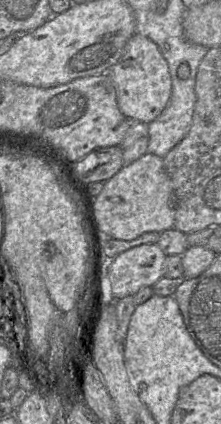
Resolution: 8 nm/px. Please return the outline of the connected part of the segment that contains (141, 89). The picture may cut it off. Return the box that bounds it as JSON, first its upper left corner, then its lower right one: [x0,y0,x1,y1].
[107,33,172,124]

